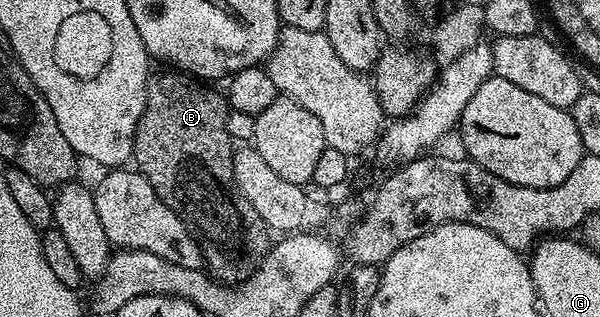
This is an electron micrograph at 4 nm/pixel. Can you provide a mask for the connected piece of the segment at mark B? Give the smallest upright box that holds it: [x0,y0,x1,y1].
[132,70,271,285]

